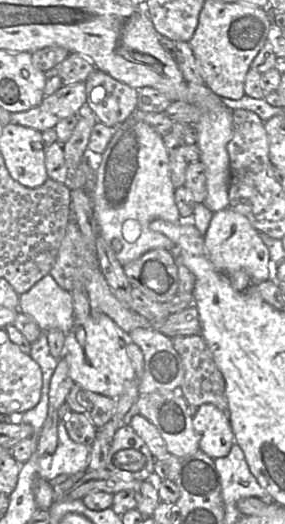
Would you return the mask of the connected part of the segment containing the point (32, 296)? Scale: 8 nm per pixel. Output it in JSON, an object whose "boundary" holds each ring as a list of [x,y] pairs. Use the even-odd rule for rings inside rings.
{"boundary":[[[45,275],[27,292],[19,296],[18,309],[31,316],[43,332],[59,329],[67,334],[74,327],[73,298],[70,292],[62,289],[51,275]]]}

